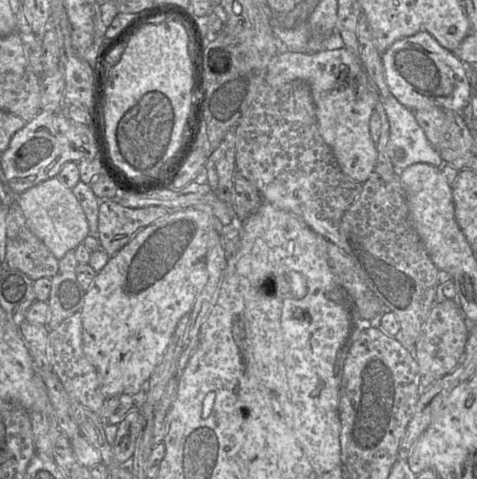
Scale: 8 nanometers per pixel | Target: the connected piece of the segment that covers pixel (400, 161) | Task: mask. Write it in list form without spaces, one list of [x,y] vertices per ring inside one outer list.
[[[392,94],[382,100],[382,105],[389,123],[388,155],[397,173],[401,173],[415,163],[426,163],[435,167],[446,164],[417,123],[413,111],[399,103]]]

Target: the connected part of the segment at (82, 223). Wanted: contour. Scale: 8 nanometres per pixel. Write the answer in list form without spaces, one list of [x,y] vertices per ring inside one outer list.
[[[55,176],[27,189],[17,196],[29,230],[41,240],[60,260],[69,250],[74,250],[89,234],[86,215],[70,188]]]

